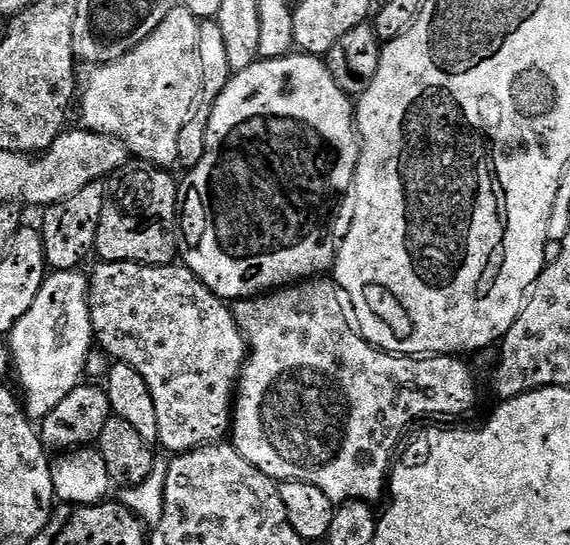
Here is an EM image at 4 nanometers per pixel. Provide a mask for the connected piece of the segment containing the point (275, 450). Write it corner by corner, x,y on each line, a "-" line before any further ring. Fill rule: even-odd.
317,276
311,280
301,280
291,286
282,286
278,290
257,294
255,298
239,299
231,307
231,312
238,328
244,332
245,342
248,343
248,360
244,363
244,371
240,373
240,381
234,395
232,429
230,431
231,445
235,446
246,461
254,464
254,468
261,470
266,476
275,478
277,483
314,484
318,488
322,488
322,492
326,492
326,496
330,496
330,500
334,504
341,502
376,504
380,493
383,490
385,493
386,483
390,478
390,467
393,465
394,455
401,445
400,437
403,436
404,429
415,418
424,418
427,414
464,414
476,402
476,382
472,379
467,364
459,357
401,356
387,354
384,350
378,350
370,345
354,329
349,311
346,309
345,299
342,297
342,291
331,277

